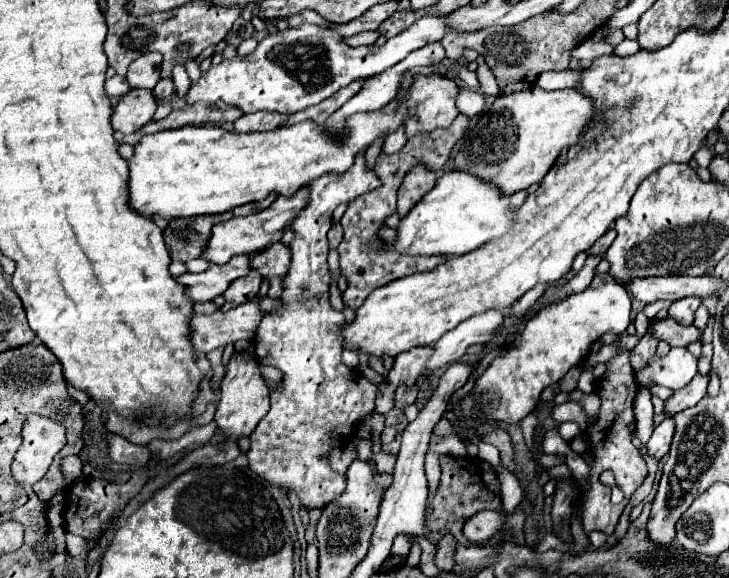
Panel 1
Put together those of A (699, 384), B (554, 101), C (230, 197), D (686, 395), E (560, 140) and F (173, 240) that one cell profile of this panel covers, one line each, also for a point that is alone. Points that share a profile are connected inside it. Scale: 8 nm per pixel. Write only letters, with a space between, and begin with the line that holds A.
A D
B E
C
F

